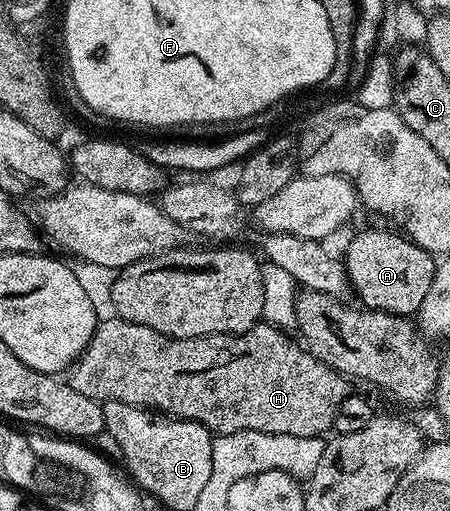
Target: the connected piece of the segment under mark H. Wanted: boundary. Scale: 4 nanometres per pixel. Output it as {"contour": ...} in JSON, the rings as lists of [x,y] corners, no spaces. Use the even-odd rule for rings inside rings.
{"contour":[[[110,315],[110,318],[99,320],[96,331],[92,335],[92,339],[88,343],[88,347],[83,351],[78,357],[78,360],[70,366],[68,370],[68,383],[72,387],[72,391],[80,391],[80,395],[88,395],[88,399],[96,399],[103,403],[107,401],[119,401],[120,403],[128,403],[129,405],[135,405],[141,409],[149,409],[151,411],[157,411],[159,413],[165,413],[168,417],[179,417],[182,421],[195,421],[204,426],[205,429],[209,429],[211,434],[221,435],[223,433],[239,433],[247,429],[248,431],[260,431],[261,433],[279,433],[280,435],[296,435],[297,437],[322,437],[323,435],[329,434],[334,427],[334,416],[336,415],[336,407],[340,407],[340,403],[344,401],[346,397],[351,396],[352,385],[347,378],[343,377],[341,373],[336,372],[332,367],[328,367],[324,363],[320,363],[316,360],[312,354],[306,352],[305,348],[293,336],[290,338],[291,334],[289,332],[283,331],[271,325],[269,323],[259,323],[254,325],[248,331],[243,333],[221,333],[220,335],[212,335],[211,337],[193,337],[192,339],[180,339],[179,337],[169,337],[164,335],[160,331],[156,331],[152,327],[140,327],[140,323],[128,323],[122,320],[121,317],[117,315]]]}

